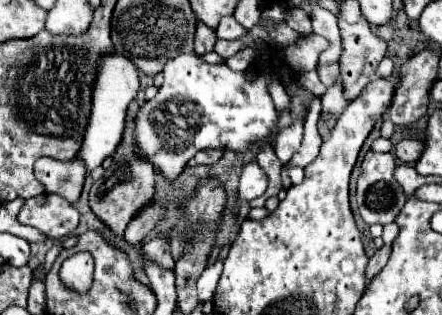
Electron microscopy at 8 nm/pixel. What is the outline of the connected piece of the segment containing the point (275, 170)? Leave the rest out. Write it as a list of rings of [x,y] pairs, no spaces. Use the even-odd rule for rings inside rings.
[[[269,142],[259,148],[257,162],[259,162],[259,166],[265,170],[265,174],[267,174],[267,178],[269,178],[269,188],[267,188],[267,192],[265,192],[263,196],[259,196],[259,198],[255,198],[255,200],[249,202],[251,208],[257,208],[257,206],[261,208],[267,198],[277,196],[279,190],[283,188],[283,186],[281,186],[281,168],[283,168],[283,164],[281,164],[279,158],[275,156],[275,150],[273,150],[273,146],[271,146]]]

